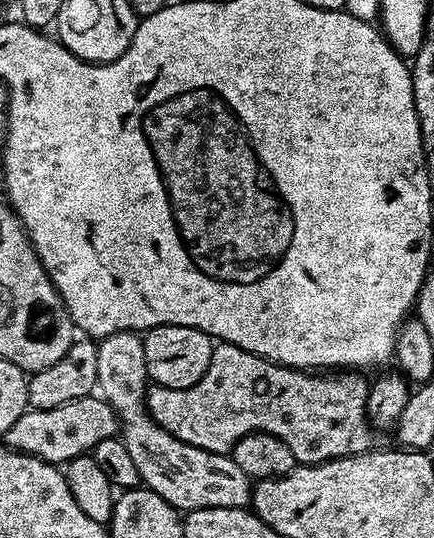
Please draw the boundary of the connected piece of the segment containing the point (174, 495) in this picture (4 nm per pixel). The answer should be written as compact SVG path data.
M126 330L102 339L98 343L98 348L97 380L99 384L97 390L103 401L108 402L115 415L119 417L121 437L125 448L129 448L129 457L133 459L133 464L137 464L140 483L146 489L157 492L157 496L161 496L174 510L180 512L190 512L201 508L237 508L242 510L250 507L252 479L248 478L245 472L241 472L241 468L237 468L237 464L230 456L205 452L201 448L177 440L177 436L173 436L168 430L157 425L155 419L147 413L149 379L145 368L143 338L138 333Z

